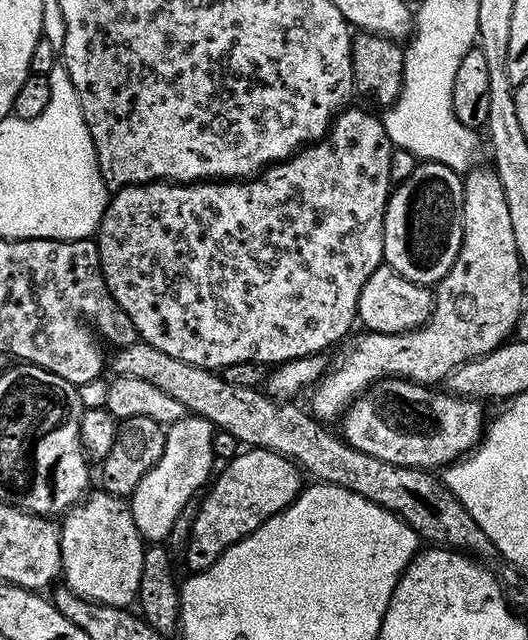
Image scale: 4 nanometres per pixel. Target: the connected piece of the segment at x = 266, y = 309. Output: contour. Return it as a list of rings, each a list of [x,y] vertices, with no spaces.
[[[347,108],[338,115],[330,124],[330,132],[320,142],[307,145],[298,151],[292,157],[286,159],[285,162],[278,162],[272,167],[262,171],[261,174],[242,181],[230,180],[223,184],[218,180],[207,180],[205,182],[192,182],[183,184],[180,182],[147,182],[145,186],[126,186],[123,190],[117,191],[107,201],[106,210],[102,214],[102,219],[96,231],[96,241],[98,244],[98,255],[100,256],[100,264],[102,265],[102,275],[108,284],[108,292],[112,292],[112,296],[116,300],[119,311],[128,316],[128,320],[132,320],[132,324],[136,328],[139,339],[148,344],[152,344],[152,348],[160,348],[160,352],[168,352],[168,356],[176,356],[176,360],[184,360],[193,366],[199,366],[205,370],[215,372],[221,371],[222,367],[228,364],[240,364],[241,362],[264,362],[267,364],[281,364],[283,362],[291,362],[297,358],[307,358],[313,354],[322,354],[326,352],[333,342],[338,342],[350,330],[350,325],[355,325],[358,316],[358,301],[360,300],[360,292],[364,288],[364,284],[368,280],[368,276],[372,276],[372,272],[376,272],[378,266],[383,265],[382,257],[382,233],[384,232],[384,216],[386,215],[386,202],[390,198],[392,183],[390,180],[390,155],[392,147],[388,140],[388,132],[384,128],[382,118],[379,115],[369,114],[366,110],[354,110],[355,108]]]

